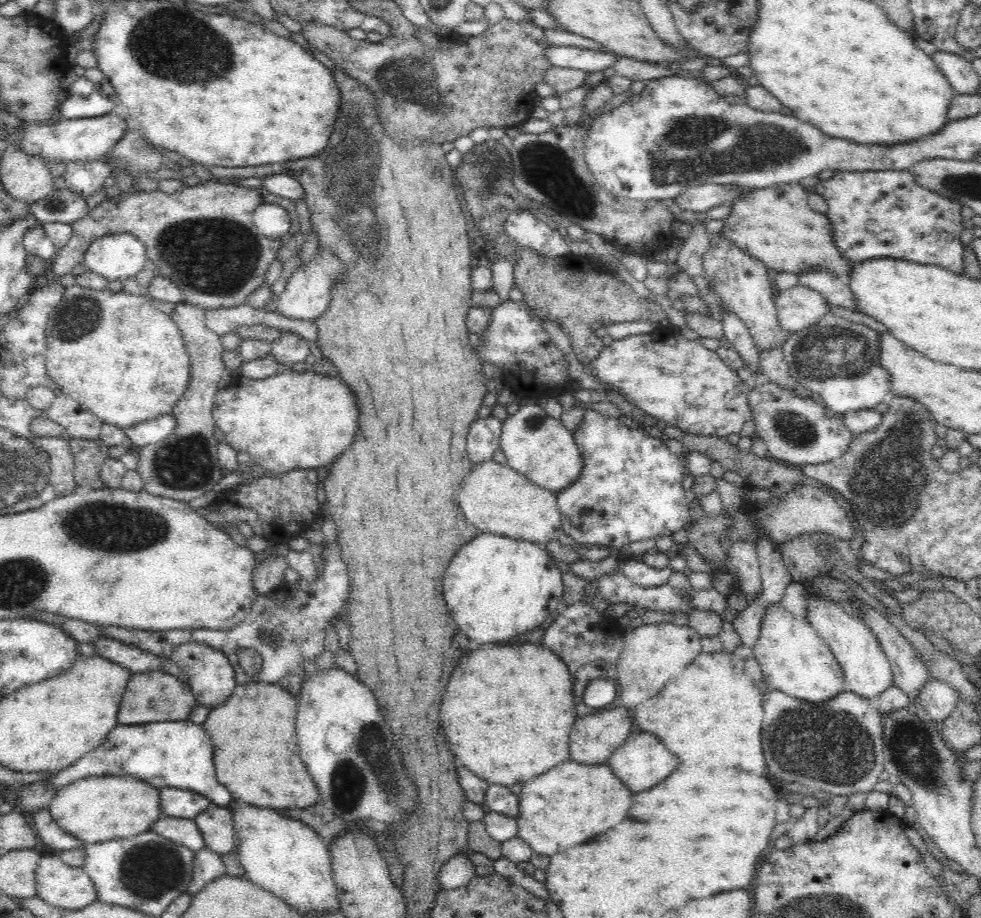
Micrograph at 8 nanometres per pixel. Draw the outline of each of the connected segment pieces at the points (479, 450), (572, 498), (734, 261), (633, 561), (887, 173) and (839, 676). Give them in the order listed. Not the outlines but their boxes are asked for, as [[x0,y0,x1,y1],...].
[[466,415,502,466],[556,409,689,549],[702,234,789,352],[620,557,674,588],[812,169,964,275],[752,603,844,704]]

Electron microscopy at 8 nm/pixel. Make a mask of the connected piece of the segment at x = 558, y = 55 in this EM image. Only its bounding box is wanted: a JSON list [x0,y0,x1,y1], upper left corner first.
[542,45,619,73]

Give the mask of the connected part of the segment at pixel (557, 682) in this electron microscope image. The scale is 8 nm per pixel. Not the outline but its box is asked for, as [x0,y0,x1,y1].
[439,640,578,786]

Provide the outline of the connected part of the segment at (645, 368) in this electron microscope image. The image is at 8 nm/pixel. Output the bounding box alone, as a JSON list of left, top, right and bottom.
[583,333,755,437]

